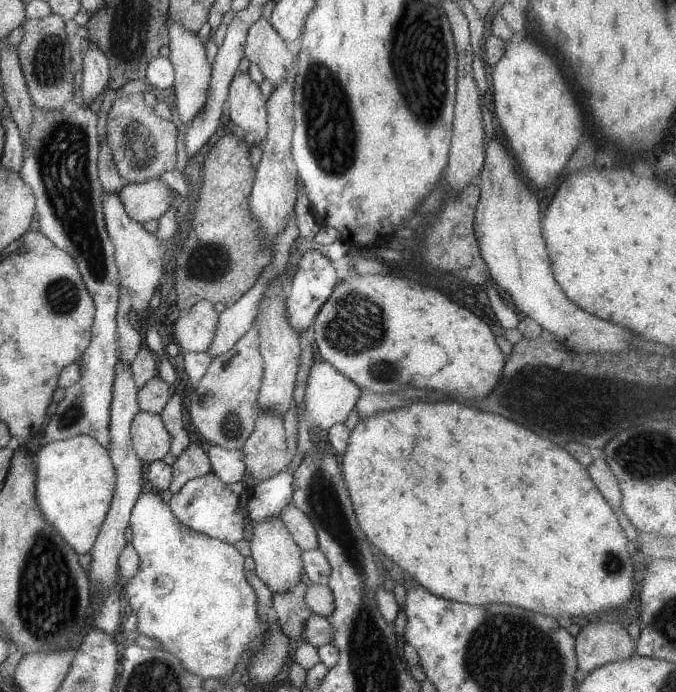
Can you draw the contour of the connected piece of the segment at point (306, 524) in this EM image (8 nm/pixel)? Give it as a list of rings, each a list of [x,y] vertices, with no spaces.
[[[290,504],[280,514],[280,519],[289,531],[293,542],[299,546],[301,551],[311,550],[311,548],[318,546],[315,528],[313,528],[309,518],[299,508],[295,508],[295,506]]]

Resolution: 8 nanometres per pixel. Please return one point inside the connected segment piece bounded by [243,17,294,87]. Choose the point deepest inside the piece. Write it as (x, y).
(263, 46)

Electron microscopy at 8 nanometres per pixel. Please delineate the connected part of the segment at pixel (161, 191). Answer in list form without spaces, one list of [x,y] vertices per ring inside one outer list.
[[[158,177],[145,182],[125,184],[117,196],[125,214],[131,220],[143,224],[162,216],[174,202],[177,192]]]

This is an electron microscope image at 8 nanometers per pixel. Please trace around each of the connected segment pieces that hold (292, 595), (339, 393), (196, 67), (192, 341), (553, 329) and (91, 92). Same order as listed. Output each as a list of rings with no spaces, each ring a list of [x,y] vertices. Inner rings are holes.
[[[299,580],[291,590],[283,594],[272,593],[272,607],[277,615],[276,623],[287,638],[303,638],[303,624],[312,613],[303,602],[306,588],[307,586]]]
[[[323,360],[313,361],[306,378],[303,415],[314,431],[327,430],[334,424],[345,422],[347,414],[354,410],[359,394],[360,388],[331,364]]]
[[[166,18],[166,25],[168,30],[168,49],[169,55],[167,58],[170,60],[174,70],[174,94],[170,100],[175,103],[175,110],[177,116],[183,124],[188,124],[190,120],[198,114],[203,108],[205,100],[207,100],[208,82],[210,79],[211,64],[206,59],[205,48],[207,44],[199,39],[197,34],[185,30],[179,22],[171,22]]]
[[[200,300],[190,306],[175,321],[175,342],[180,352],[205,353],[213,342],[217,323],[218,315],[211,302]]]
[[[498,133],[493,136],[485,145],[485,164],[477,178],[477,185],[480,188],[479,200],[473,217],[474,235],[478,242],[479,252],[482,256],[489,274],[489,280],[498,284],[513,299],[514,304],[525,316],[532,318],[543,330],[551,332],[555,340],[569,350],[580,352],[619,352],[633,348],[629,343],[629,332],[622,326],[612,322],[601,320],[591,313],[585,312],[582,308],[575,306],[563,294],[561,287],[551,270],[551,261],[545,242],[541,236],[541,218],[537,199],[524,177],[517,170],[513,156],[505,150],[497,140]]]
[[[89,42],[89,46],[81,58],[82,82],[81,98],[84,106],[88,106],[95,100],[105,86],[108,86],[109,64],[99,48]]]

